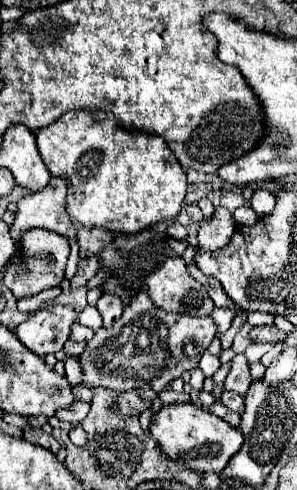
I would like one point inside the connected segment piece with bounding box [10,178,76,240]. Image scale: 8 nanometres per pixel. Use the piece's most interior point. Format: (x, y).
(46, 209)

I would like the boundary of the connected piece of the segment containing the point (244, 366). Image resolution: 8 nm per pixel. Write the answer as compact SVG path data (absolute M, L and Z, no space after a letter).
M236 354L232 362L234 364L232 364L230 374L224 380L224 388L232 390L240 396L245 396L252 383L248 360L244 354Z

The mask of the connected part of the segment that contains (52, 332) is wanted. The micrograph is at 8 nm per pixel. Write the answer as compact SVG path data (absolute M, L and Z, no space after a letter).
M50 304L24 320L16 328L18 340L38 356L58 352L70 340L70 328L76 322L74 306Z

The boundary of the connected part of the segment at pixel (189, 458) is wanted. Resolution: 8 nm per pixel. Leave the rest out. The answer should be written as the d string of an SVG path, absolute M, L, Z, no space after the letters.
M192 402L162 406L158 414L152 416L150 434L156 442L166 442L166 448L172 448L172 454L176 454L178 464L196 472L222 472L230 456L236 454L244 442L242 432L238 428L232 428L218 416Z

